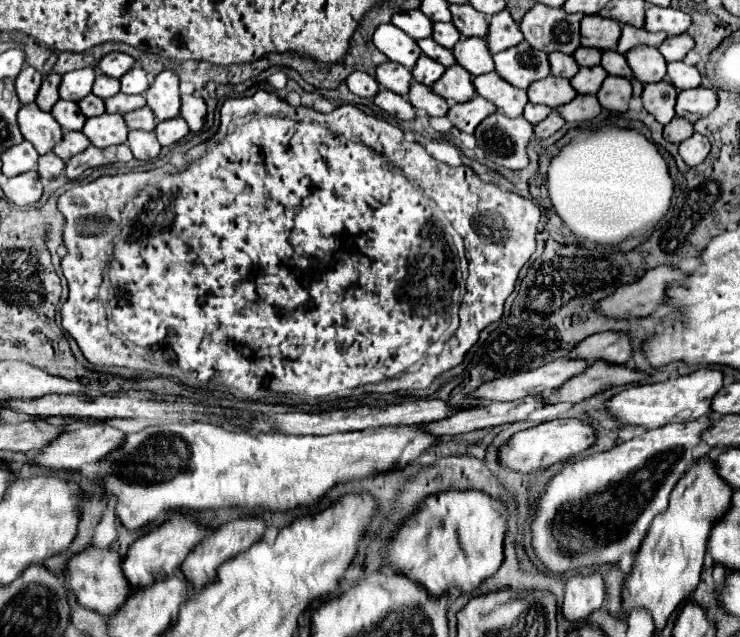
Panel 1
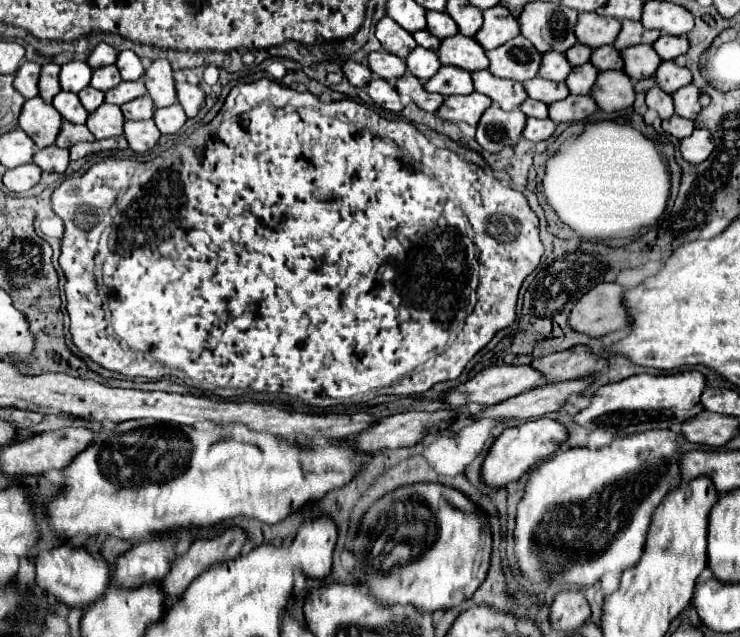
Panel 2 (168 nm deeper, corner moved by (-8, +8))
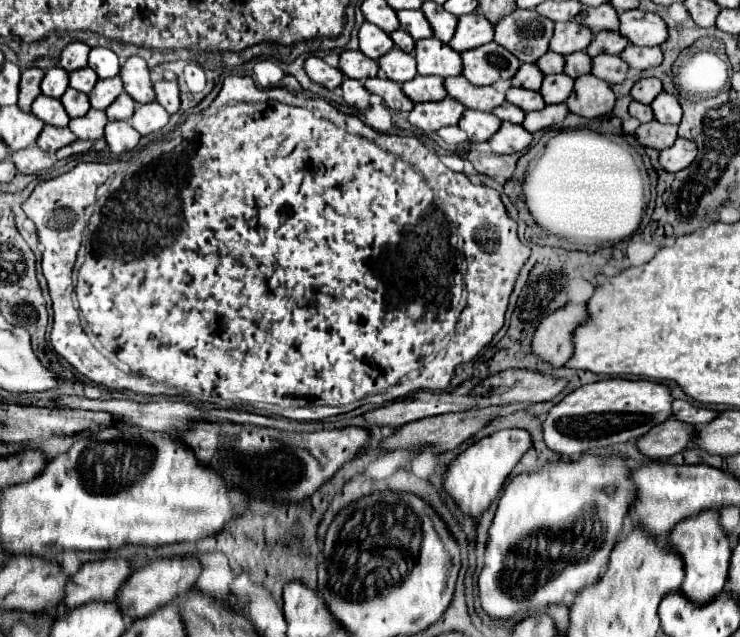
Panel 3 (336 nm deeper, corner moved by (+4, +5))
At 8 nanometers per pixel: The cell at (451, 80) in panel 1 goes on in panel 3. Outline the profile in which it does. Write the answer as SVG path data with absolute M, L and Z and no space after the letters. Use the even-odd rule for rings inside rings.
M416 76L402 84L402 92L412 102L432 102L432 100L444 100L444 80L438 76Z

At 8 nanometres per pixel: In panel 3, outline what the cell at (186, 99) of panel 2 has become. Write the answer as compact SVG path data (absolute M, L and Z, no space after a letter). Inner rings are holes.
M154 82L154 92L156 92L156 102L160 102L168 114L174 114L180 108L180 92L176 82Z

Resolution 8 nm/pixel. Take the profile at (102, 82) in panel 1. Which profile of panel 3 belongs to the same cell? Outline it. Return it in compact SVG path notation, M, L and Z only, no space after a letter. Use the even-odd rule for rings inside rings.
M80 68L70 74L70 88L76 88L84 94L88 94L96 82L98 82L98 76L92 68Z

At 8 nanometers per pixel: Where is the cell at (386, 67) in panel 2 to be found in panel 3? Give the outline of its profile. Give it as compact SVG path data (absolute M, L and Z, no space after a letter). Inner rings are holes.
M344 50L340 54L338 68L344 76L354 78L354 80L366 80L366 78L372 78L378 74L378 64L370 58L366 58L358 50Z

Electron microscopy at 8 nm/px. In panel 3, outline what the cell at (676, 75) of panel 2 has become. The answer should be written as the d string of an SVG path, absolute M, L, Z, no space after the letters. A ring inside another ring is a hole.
M644 78L644 80L638 80L638 82L632 86L630 96L632 96L632 100L636 100L636 102L650 104L660 92L662 92L662 82L660 82L658 78Z

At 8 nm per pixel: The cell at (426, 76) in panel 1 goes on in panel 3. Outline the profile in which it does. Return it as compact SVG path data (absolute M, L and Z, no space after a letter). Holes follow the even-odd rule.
M392 48L390 52L386 52L380 60L378 60L380 70L384 72L384 76L392 82L406 82L412 80L416 76L416 62L414 56L400 50L400 48Z

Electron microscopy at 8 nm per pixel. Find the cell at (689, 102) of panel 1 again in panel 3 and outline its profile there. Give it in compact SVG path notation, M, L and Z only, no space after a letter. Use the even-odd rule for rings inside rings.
M660 92L652 100L650 106L652 106L652 112L654 112L654 120L658 120L662 124L678 124L682 120L682 108L672 94Z

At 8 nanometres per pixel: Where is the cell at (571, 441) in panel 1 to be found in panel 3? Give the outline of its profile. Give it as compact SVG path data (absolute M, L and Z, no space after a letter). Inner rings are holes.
M500 430L474 442L448 464L448 470L444 474L446 494L464 514L478 520L482 512L488 510L492 500L500 494L508 474L514 470L528 448L532 448L532 436L526 430Z

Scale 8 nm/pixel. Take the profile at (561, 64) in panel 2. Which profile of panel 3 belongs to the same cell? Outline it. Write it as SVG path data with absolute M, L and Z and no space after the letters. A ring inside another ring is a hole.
M522 64L520 70L516 72L516 78L512 78L512 86L516 88L526 88L526 90L540 90L544 74L538 70L534 64Z

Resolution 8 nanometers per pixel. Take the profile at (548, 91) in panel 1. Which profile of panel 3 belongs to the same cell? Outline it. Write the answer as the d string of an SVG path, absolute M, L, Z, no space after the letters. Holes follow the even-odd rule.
M508 88L506 92L506 100L518 108L522 108L524 112L532 112L532 110L540 110L544 108L544 100L540 96L540 92L532 92L532 90L524 90L524 88Z

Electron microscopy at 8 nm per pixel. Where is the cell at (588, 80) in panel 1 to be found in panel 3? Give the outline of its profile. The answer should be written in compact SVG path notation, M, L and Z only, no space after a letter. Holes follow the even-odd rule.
M550 74L550 76L544 76L540 94L546 104L562 104L572 92L572 86L574 86L574 80L568 78L566 74Z

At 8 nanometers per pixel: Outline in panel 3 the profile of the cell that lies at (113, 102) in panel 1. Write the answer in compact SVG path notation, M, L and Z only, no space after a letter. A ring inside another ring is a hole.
M120 76L114 78L106 78L106 80L98 80L96 86L92 88L92 92L88 94L92 108L96 110L106 110L120 94L124 92Z

